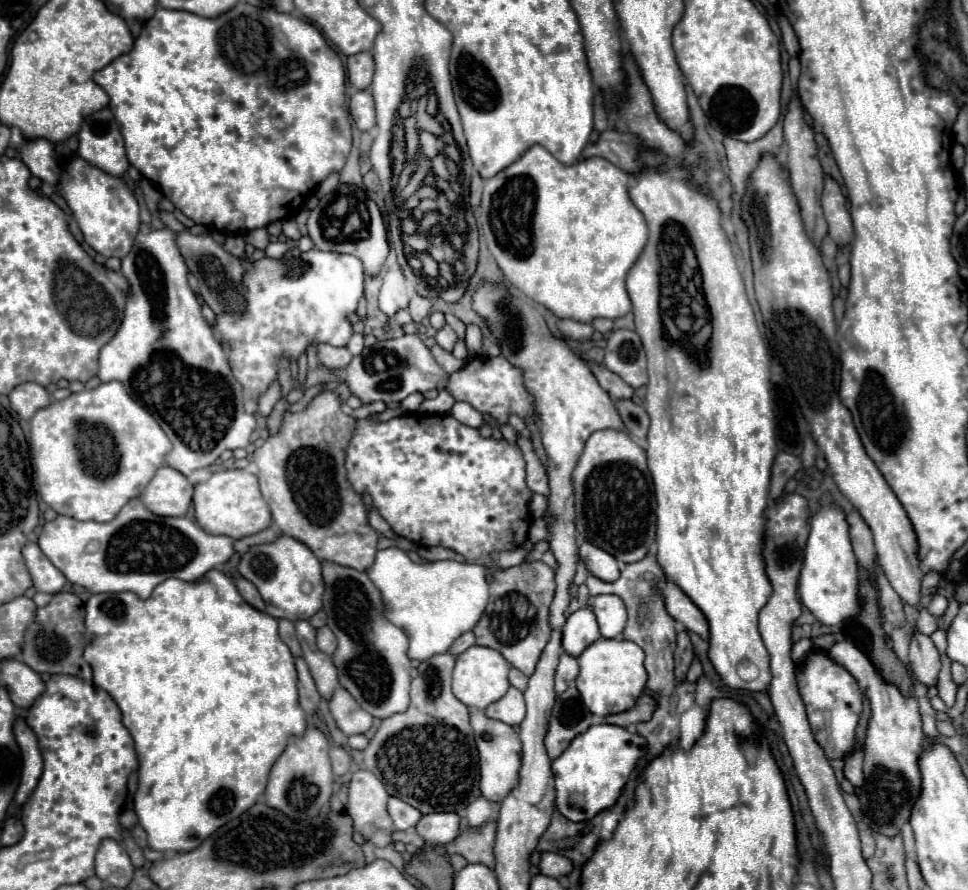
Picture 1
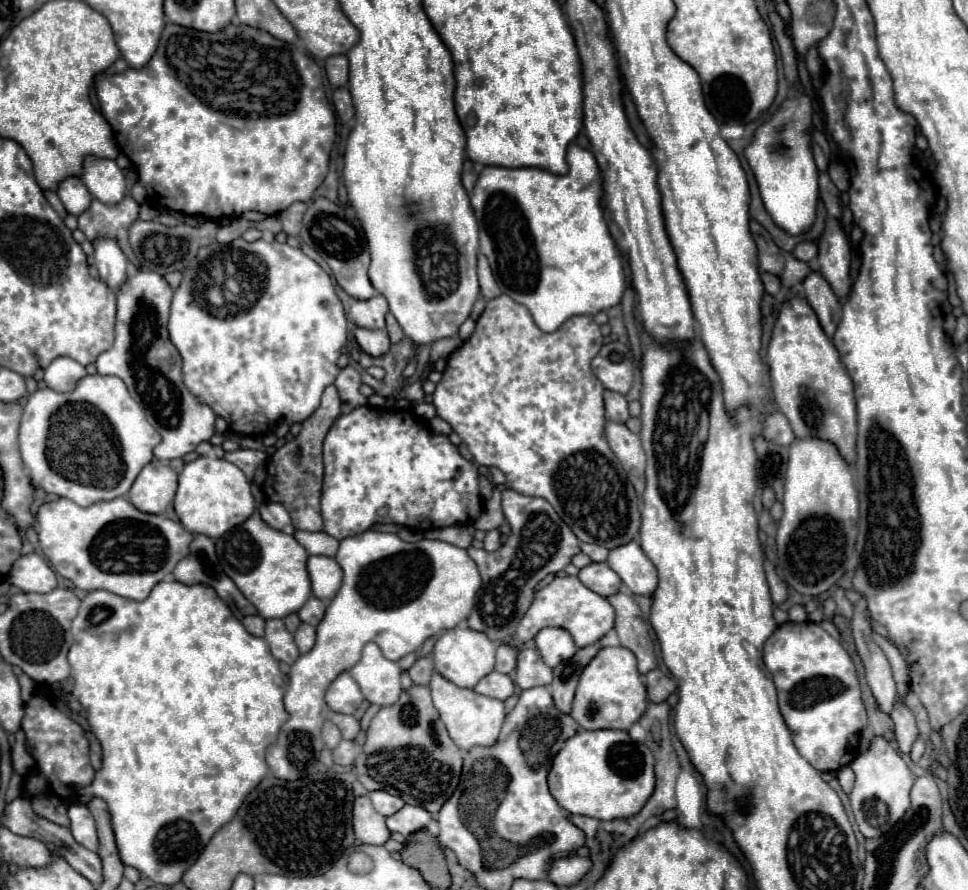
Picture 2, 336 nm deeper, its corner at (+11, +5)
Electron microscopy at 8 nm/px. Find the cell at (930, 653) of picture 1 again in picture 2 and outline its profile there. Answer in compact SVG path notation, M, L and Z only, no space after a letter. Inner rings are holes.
M895 700L895 706L891 710L891 720L895 724L895 738L899 742L899 752L909 754L915 738L917 738L917 724L913 712L907 708L903 700Z

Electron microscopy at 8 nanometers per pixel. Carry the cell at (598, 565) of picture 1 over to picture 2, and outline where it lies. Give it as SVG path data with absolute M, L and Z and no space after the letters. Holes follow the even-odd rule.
M591 562L589 566L579 570L577 578L589 590L593 590L601 596L609 596L609 594L615 594L617 590L621 590L621 578L617 578L617 574L605 562Z

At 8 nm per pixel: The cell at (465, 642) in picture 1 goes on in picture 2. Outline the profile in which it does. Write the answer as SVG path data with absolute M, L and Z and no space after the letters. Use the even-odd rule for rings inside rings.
M427 654L427 656L421 656L409 670L409 676L413 680L413 684L427 684L431 680L431 674L433 674L435 666L433 666L433 658Z

